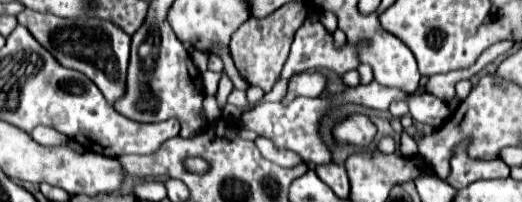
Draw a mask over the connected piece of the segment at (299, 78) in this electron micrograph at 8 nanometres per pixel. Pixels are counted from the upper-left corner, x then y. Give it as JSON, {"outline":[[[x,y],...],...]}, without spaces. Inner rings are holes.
{"outline":[[[320,71],[296,73],[288,81],[288,93],[282,99],[282,105],[290,105],[296,97],[320,97],[326,85],[328,85],[328,77]]]}

